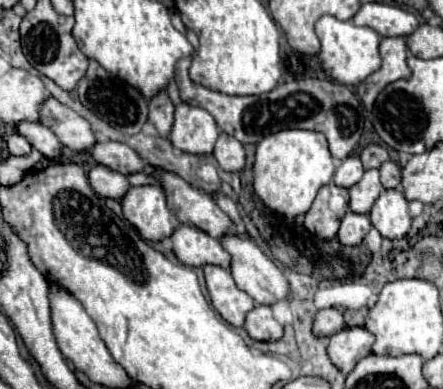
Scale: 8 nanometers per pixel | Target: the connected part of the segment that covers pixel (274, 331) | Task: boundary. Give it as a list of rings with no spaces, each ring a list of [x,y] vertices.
[[[255,306],[245,318],[245,330],[259,342],[275,342],[283,336],[283,326],[273,318],[269,306]]]

